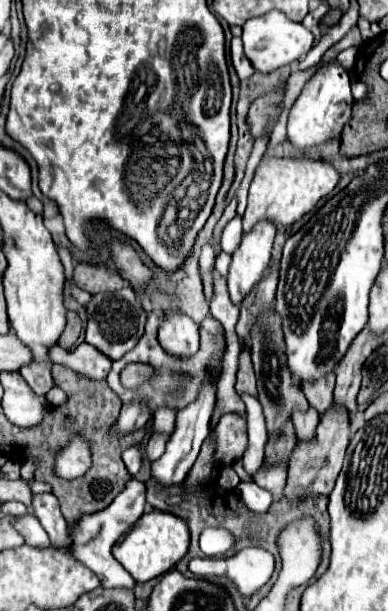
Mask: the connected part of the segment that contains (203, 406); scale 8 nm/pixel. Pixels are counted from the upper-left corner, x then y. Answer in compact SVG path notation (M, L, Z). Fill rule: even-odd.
M206 386L206 390L202 390L202 394L198 396L196 402L192 402L190 406L186 406L184 410L178 412L176 430L166 444L166 452L156 462L152 462L152 480L156 480L162 486L174 486L174 484L184 482L184 478L188 476L188 472L192 470L192 466L200 454L202 442L210 434L212 410L214 410L214 390L210 390L210 386Z

